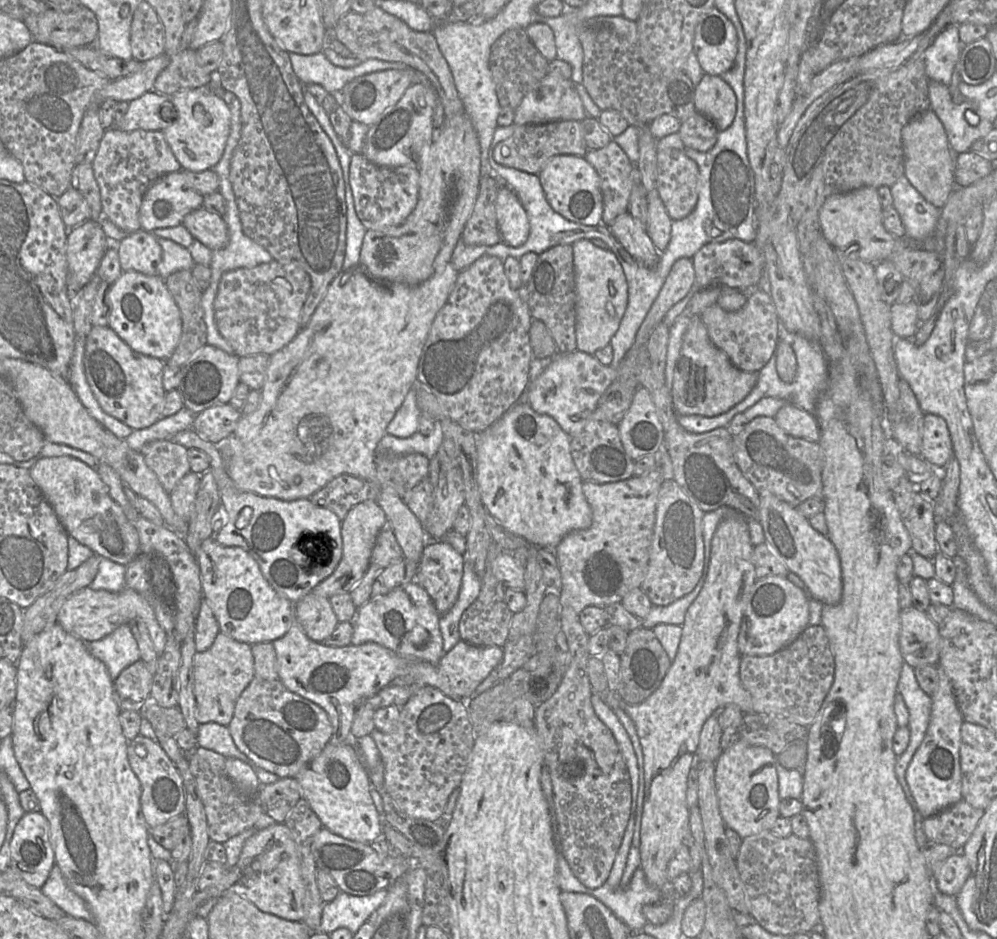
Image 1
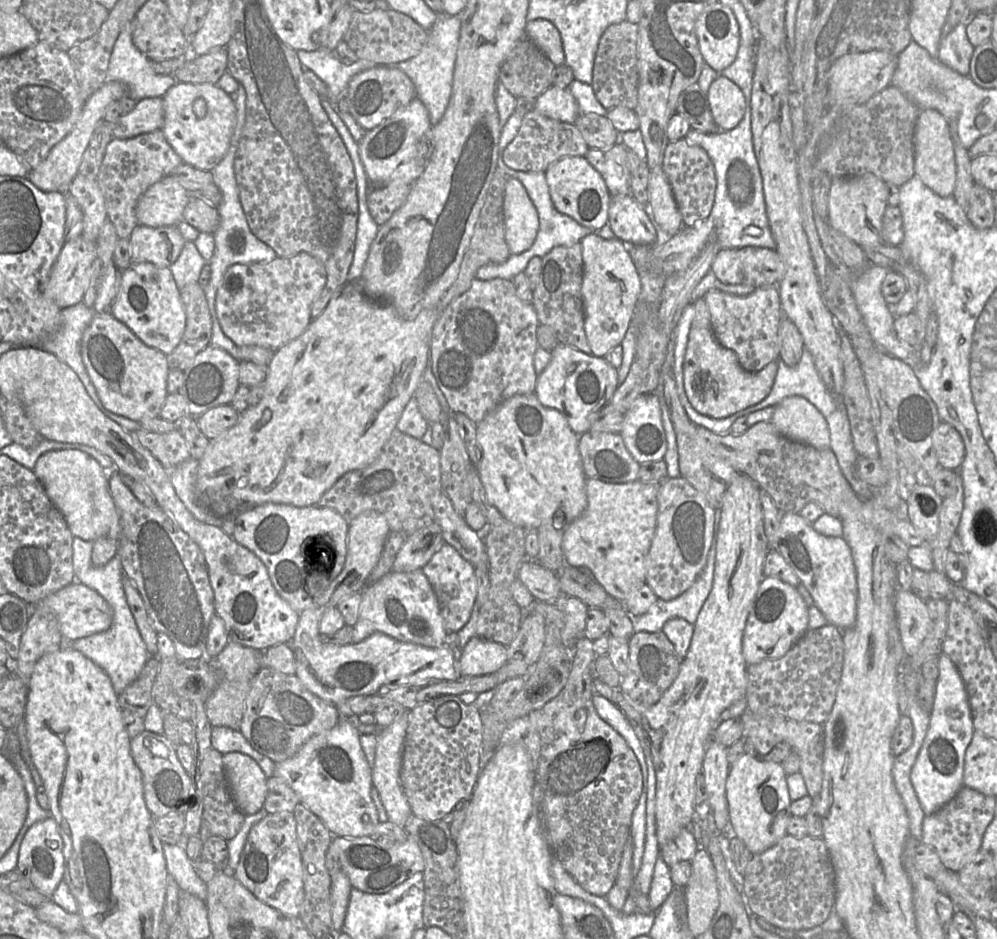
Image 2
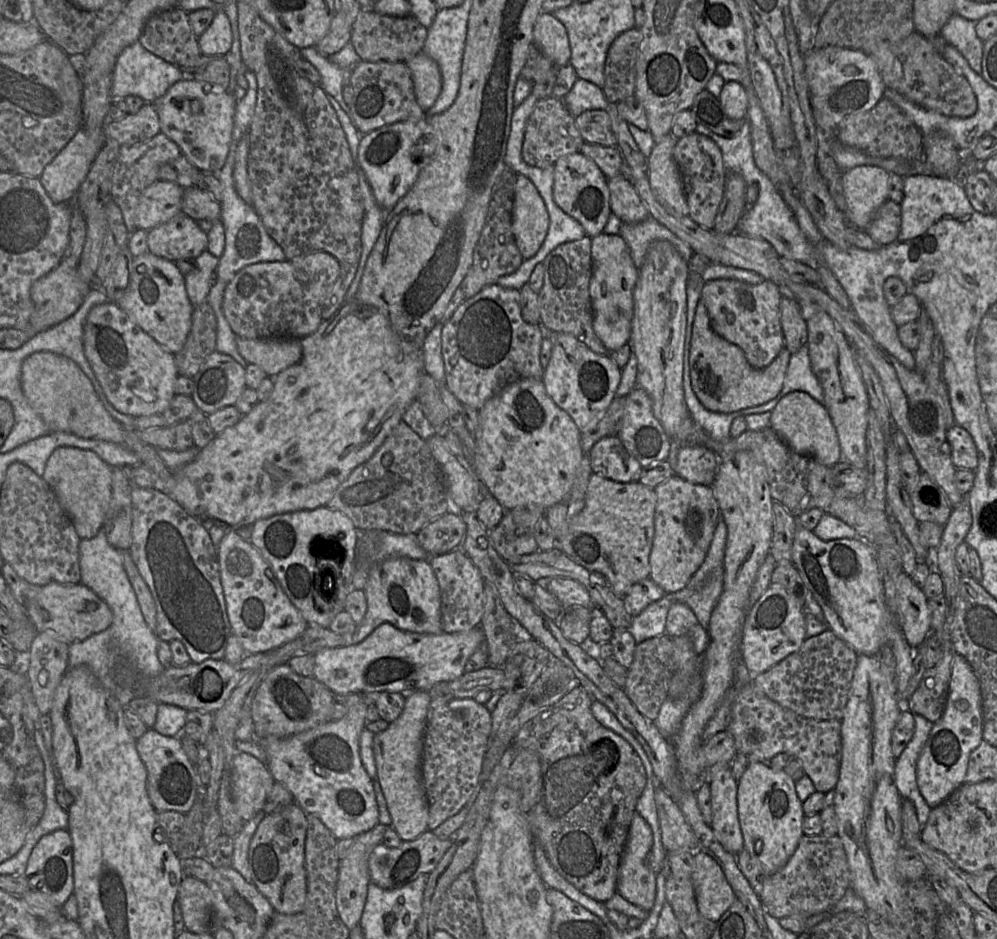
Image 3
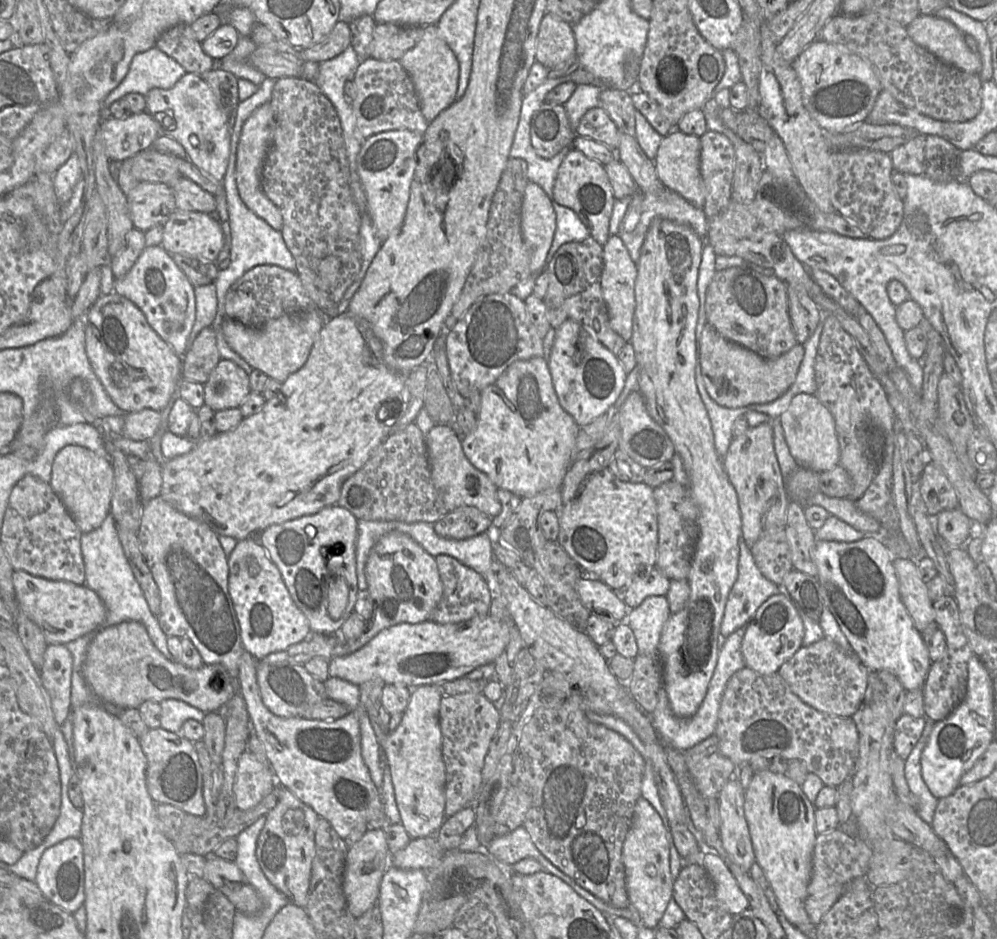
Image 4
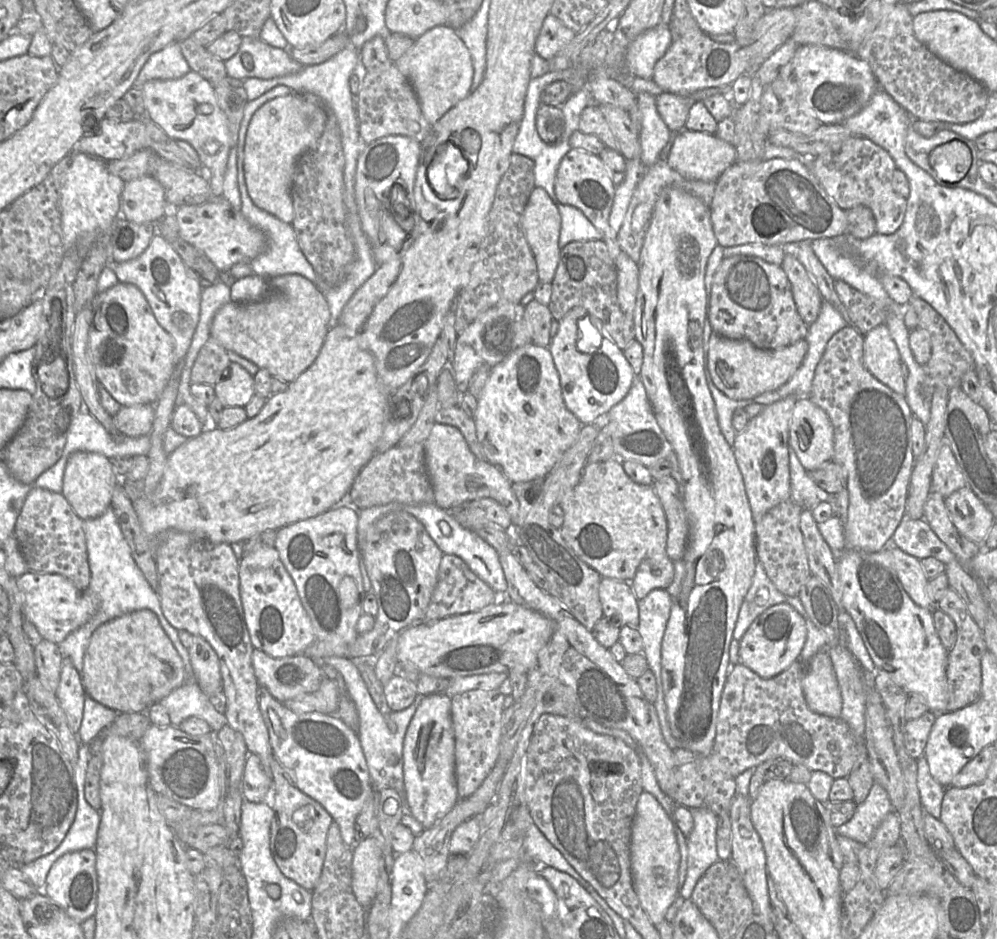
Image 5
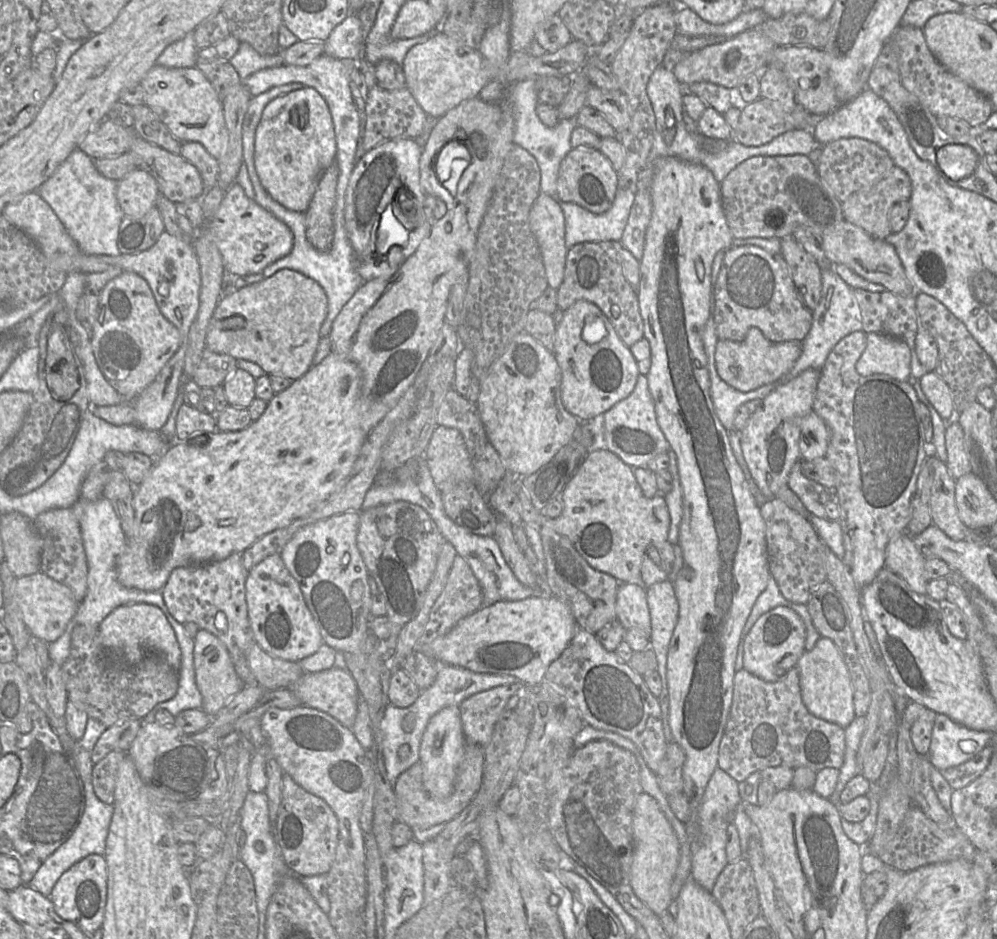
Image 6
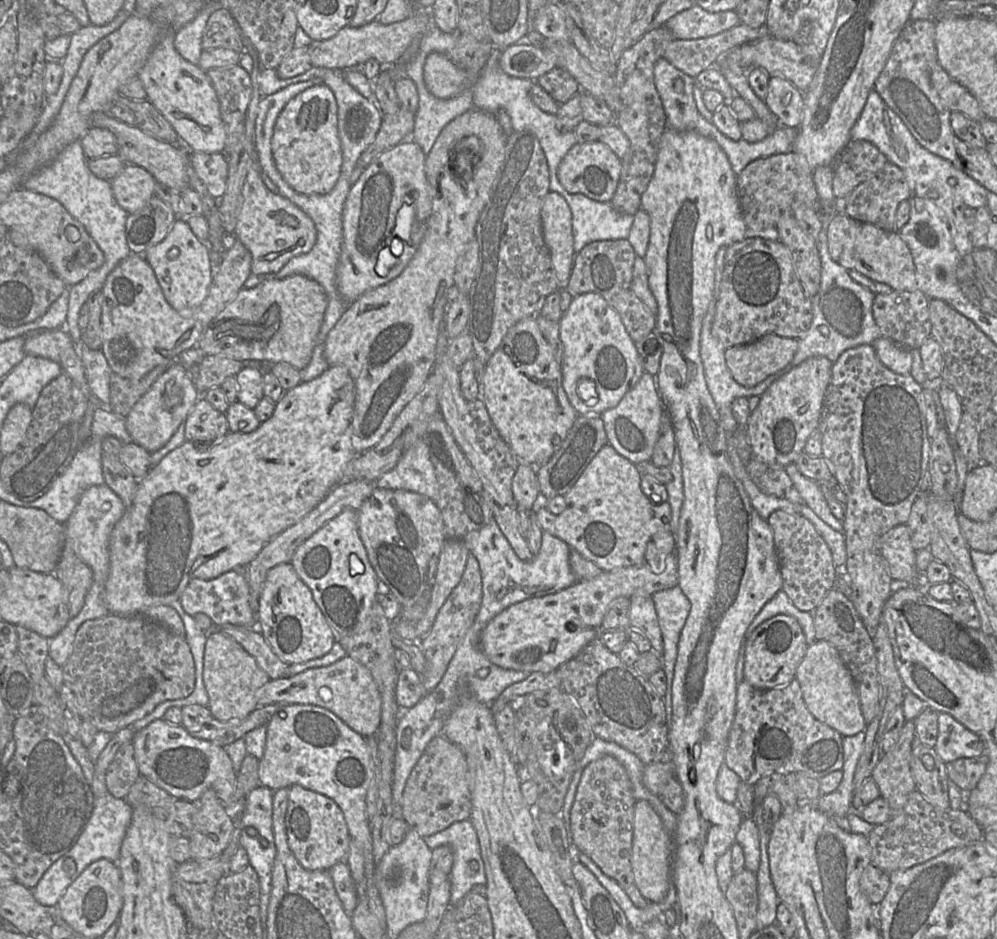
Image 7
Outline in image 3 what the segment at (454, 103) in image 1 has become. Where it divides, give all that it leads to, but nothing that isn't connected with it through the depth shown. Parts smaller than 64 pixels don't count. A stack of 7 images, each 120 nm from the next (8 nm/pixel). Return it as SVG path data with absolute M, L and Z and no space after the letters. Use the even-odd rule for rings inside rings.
M362 9L352 25L350 43L362 61L405 62L422 51L427 33L428 29L411 14L397 17Z

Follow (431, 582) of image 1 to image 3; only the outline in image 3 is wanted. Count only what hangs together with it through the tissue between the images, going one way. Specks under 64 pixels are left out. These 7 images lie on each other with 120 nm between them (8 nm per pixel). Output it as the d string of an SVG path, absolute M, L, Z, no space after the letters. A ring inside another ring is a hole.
M461 548L432 556L429 562L440 589L442 632L456 633L480 626L486 582L479 569Z

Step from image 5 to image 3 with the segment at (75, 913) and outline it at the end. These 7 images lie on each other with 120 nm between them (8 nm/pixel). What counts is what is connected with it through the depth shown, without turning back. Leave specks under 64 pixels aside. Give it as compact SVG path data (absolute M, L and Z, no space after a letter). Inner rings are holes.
M60 829L40 838L28 860L25 876L31 889L49 896L58 906L63 906L74 893L73 841L67 829Z

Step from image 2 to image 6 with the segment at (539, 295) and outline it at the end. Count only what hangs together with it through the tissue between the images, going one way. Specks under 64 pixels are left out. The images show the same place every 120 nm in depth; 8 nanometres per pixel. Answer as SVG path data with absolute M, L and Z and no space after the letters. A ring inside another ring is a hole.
M602 241L579 243L569 248L566 256L564 278L557 289L557 307L561 311L566 311L579 300L586 300L595 304L610 321L622 342L631 347L643 337L644 323L639 310L637 290L635 291L632 288L622 272L619 255L622 247L620 241Z

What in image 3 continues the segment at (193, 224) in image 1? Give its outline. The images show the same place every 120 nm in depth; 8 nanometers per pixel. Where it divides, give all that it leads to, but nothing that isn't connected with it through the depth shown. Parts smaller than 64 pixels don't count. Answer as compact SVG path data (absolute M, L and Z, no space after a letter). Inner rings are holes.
M197 186L184 189L182 213L195 221L221 220L221 204Z

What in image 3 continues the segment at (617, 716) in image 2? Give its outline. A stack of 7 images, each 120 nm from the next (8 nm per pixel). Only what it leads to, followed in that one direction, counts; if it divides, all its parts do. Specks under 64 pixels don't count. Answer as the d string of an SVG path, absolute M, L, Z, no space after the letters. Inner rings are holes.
M592 700L591 712L598 722L608 729L622 736L635 750L641 758L645 768L646 777L653 780L653 769L651 762L639 741L627 730L617 719L617 717L600 701Z

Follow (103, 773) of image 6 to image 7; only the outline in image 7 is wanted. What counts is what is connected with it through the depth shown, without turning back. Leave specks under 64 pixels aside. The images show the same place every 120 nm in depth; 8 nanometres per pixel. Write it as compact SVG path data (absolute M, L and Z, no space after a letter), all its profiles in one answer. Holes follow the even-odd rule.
M132 742L121 746L113 760L104 772L107 791L114 798L123 799L130 787L140 777L140 773L134 759Z

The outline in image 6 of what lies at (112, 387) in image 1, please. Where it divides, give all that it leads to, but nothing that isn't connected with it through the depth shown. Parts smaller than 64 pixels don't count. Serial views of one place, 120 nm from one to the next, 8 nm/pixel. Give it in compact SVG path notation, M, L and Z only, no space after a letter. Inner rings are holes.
M123 271L101 291L91 337L99 369L124 401L134 401L181 345L179 330L161 313L148 282L130 271Z

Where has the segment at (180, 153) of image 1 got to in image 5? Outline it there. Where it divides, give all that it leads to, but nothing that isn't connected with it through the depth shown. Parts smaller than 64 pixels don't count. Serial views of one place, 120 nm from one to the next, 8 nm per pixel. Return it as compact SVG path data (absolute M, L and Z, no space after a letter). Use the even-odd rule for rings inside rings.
M190 70L177 79L149 80L142 86L142 93L145 116L160 126L169 137L186 141L195 148L210 184L211 198L222 197L231 147L231 133L226 117L219 107L213 85ZM210 140L218 143L218 150L214 154L205 151L205 144Z

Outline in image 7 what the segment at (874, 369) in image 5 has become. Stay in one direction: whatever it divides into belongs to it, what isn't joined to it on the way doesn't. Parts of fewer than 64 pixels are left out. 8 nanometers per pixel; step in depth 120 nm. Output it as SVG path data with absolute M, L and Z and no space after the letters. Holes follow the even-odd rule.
M884 336L877 338L872 345L879 360L891 371L901 375L910 373L913 361L911 349Z

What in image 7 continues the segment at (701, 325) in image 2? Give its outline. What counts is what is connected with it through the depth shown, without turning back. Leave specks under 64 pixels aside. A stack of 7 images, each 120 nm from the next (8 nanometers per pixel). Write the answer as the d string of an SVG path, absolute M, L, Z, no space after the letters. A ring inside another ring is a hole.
M766 334L749 344L726 348L724 357L733 379L750 388L784 369L793 359L798 339Z

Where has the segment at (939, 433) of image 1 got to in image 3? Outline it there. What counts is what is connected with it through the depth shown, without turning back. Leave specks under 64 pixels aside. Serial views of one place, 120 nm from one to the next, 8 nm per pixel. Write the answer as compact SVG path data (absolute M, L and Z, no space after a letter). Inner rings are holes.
M954 425L946 431L946 442L951 448L951 459L957 469L975 471L978 465L978 451L970 433Z

